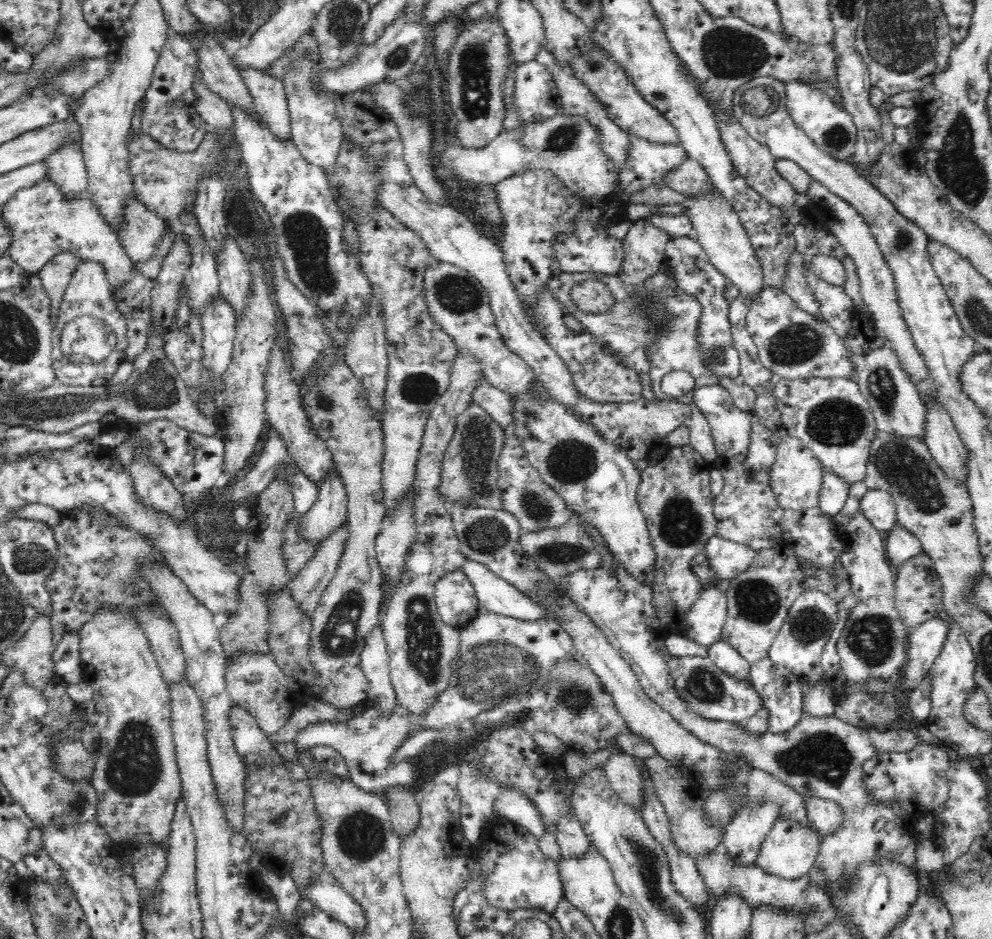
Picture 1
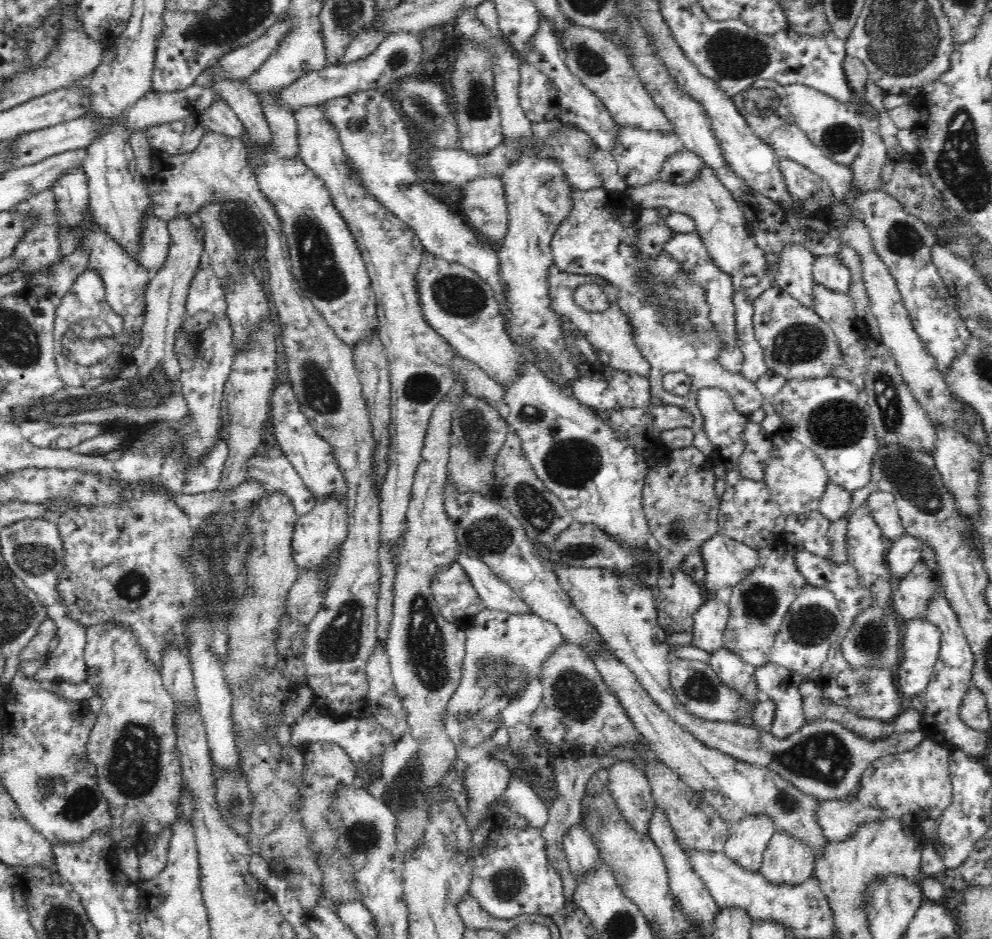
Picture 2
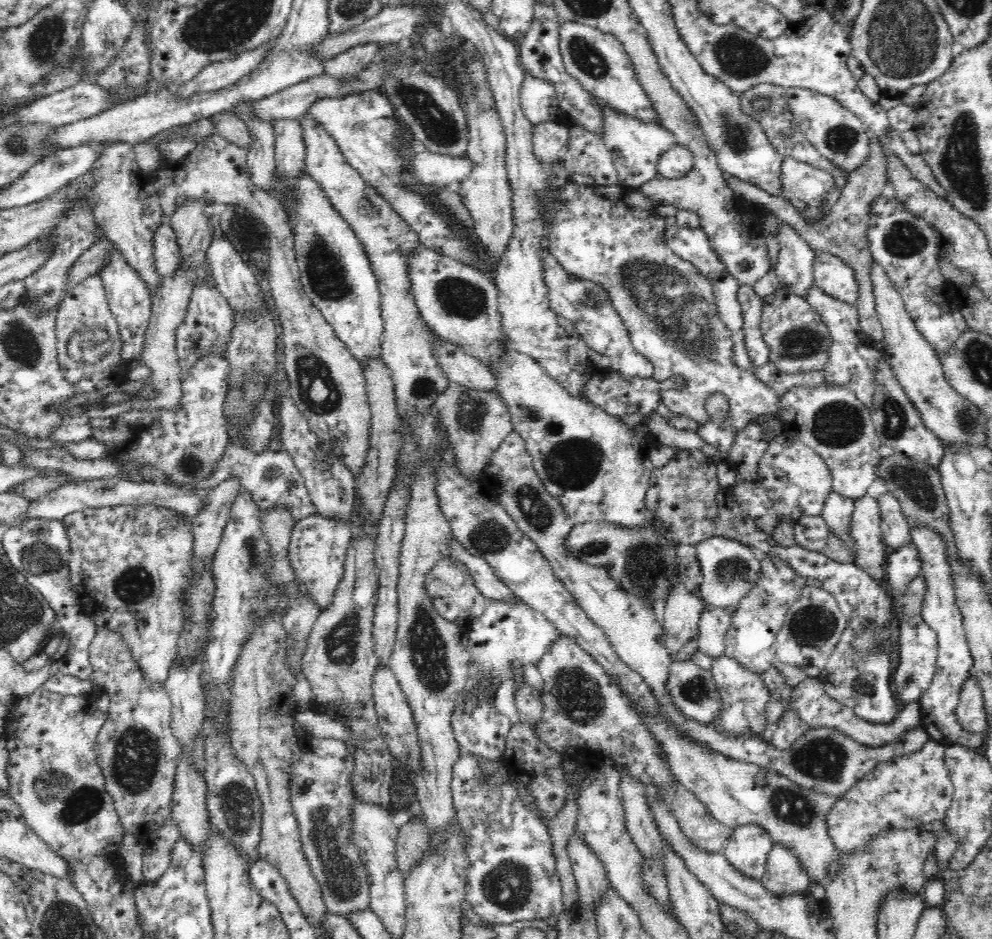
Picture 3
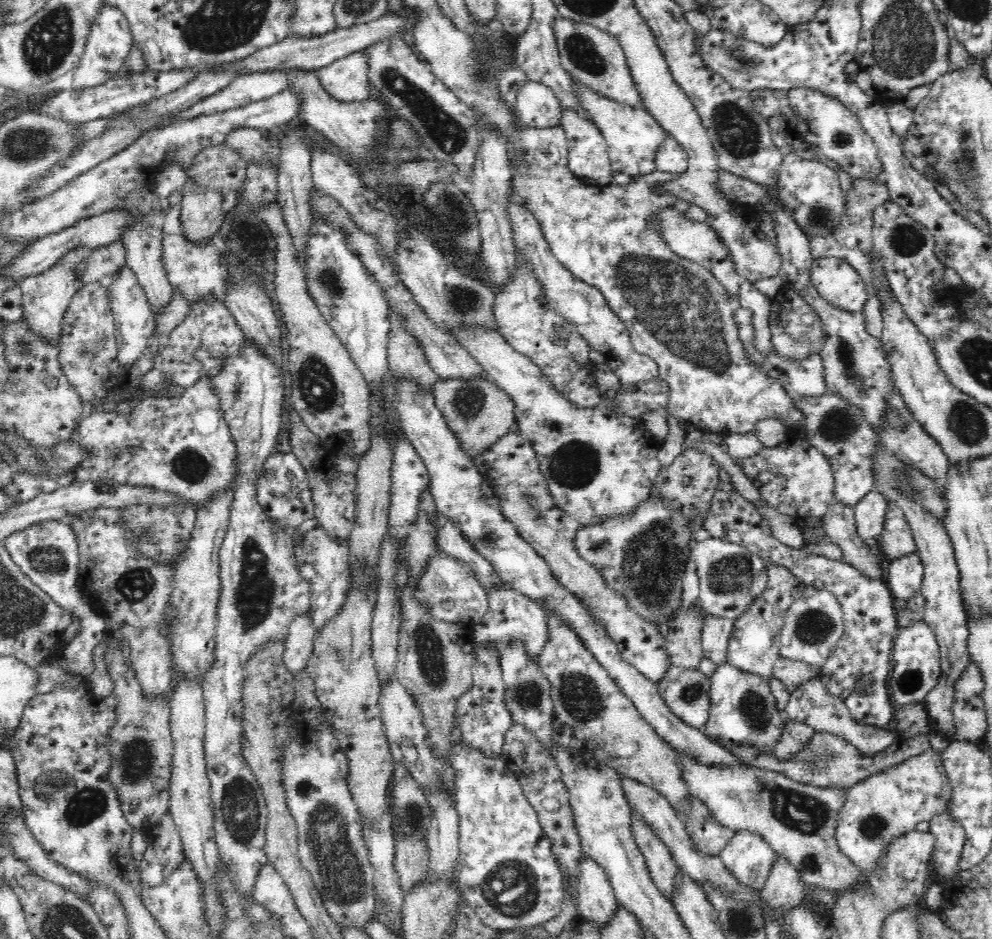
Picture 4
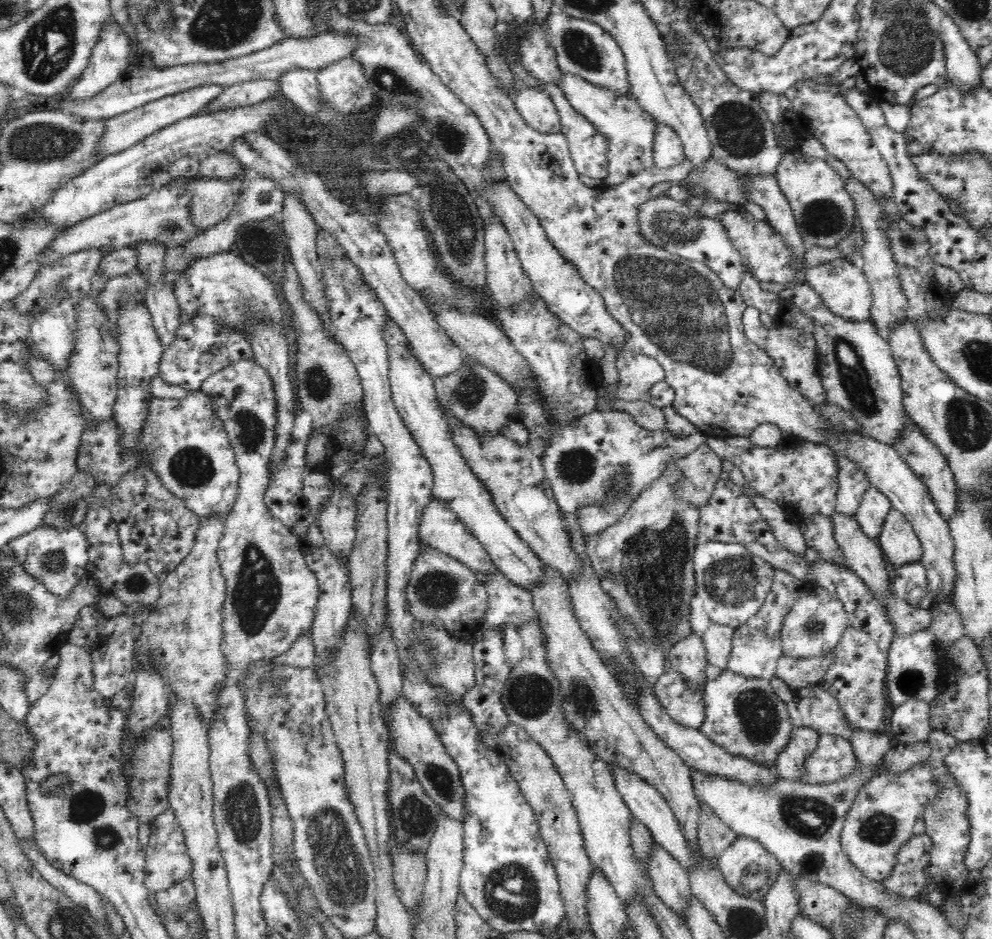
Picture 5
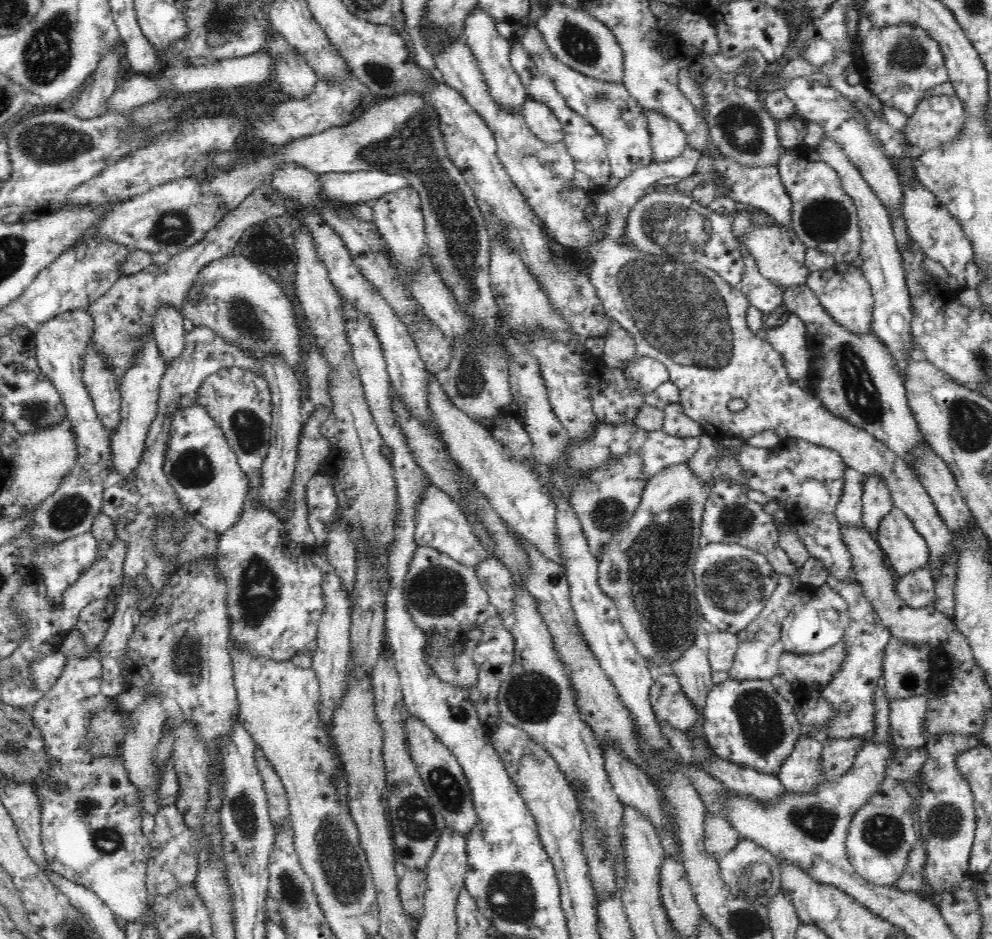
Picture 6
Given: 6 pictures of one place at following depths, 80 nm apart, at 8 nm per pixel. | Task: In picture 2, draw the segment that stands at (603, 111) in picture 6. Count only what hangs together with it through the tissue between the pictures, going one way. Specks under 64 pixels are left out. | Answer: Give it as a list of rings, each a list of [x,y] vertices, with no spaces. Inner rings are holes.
[[[620,127],[617,144],[612,152],[618,166],[618,173],[629,188],[639,188],[646,184],[656,182],[664,164],[678,152],[683,150],[683,143],[680,136],[674,132],[672,135],[664,135],[660,132],[646,132],[630,127]]]

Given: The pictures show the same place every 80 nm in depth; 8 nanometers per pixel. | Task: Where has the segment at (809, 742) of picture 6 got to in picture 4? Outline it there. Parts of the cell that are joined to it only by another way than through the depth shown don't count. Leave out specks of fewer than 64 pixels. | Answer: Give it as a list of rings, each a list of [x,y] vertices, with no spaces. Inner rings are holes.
[[[786,718],[780,740],[774,750],[775,756],[780,759],[789,759],[798,754],[802,748],[806,748],[810,737],[815,730],[807,724],[796,722]]]

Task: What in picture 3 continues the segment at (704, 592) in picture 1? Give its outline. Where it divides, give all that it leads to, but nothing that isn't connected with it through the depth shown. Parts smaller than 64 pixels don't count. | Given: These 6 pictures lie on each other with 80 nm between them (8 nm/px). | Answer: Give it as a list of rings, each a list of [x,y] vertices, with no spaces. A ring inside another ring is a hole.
[[[704,608],[698,624],[699,650],[712,658],[725,655],[726,634],[732,627],[732,616],[726,608]]]

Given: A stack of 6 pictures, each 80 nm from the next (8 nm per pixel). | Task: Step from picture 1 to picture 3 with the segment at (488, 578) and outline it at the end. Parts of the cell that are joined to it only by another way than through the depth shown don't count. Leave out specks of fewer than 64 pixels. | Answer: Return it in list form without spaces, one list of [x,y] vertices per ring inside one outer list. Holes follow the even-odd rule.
[[[452,536],[448,547],[450,547],[451,556],[463,562],[469,568],[474,584],[489,601],[503,600],[508,603],[508,600],[511,600],[512,603],[518,603],[518,598],[512,592],[512,589],[495,575],[486,560],[472,556],[454,536]]]

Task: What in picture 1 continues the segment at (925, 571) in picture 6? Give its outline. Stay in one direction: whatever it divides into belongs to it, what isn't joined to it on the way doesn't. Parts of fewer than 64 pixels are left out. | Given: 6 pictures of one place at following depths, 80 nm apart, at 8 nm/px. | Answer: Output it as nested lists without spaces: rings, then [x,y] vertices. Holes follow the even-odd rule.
[[[898,522],[884,535],[887,559],[894,569],[899,569],[899,566],[905,560],[910,560],[911,556],[923,552],[920,539]]]

